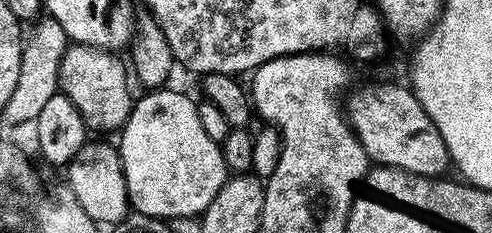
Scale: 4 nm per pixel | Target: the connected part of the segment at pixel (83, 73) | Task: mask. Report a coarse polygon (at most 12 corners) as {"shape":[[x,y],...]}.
{"shape":[[73,43],[59,89],[91,133],[121,131],[134,98],[113,51]]}

